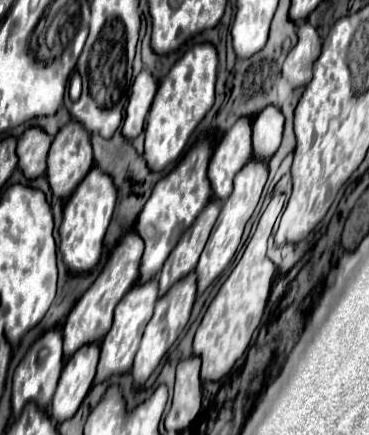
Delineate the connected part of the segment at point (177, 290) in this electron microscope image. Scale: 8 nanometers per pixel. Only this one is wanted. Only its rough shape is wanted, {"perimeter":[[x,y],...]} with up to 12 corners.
{"perimeter":[[196,274],[158,298],[132,366],[146,382],[182,334],[196,298]]}

